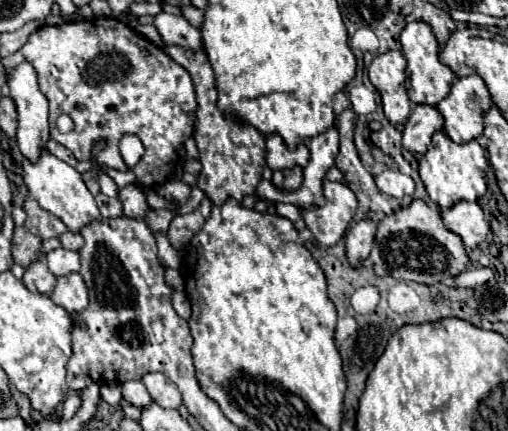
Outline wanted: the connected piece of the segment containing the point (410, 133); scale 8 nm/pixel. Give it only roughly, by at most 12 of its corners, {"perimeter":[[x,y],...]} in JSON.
{"perimeter":[[417,105],[403,129],[403,147],[423,155],[443,129],[433,105]]}

